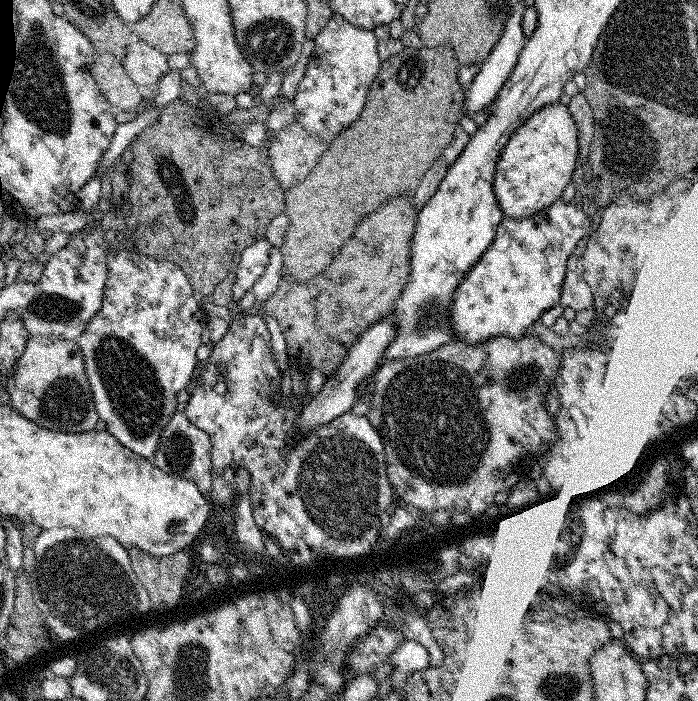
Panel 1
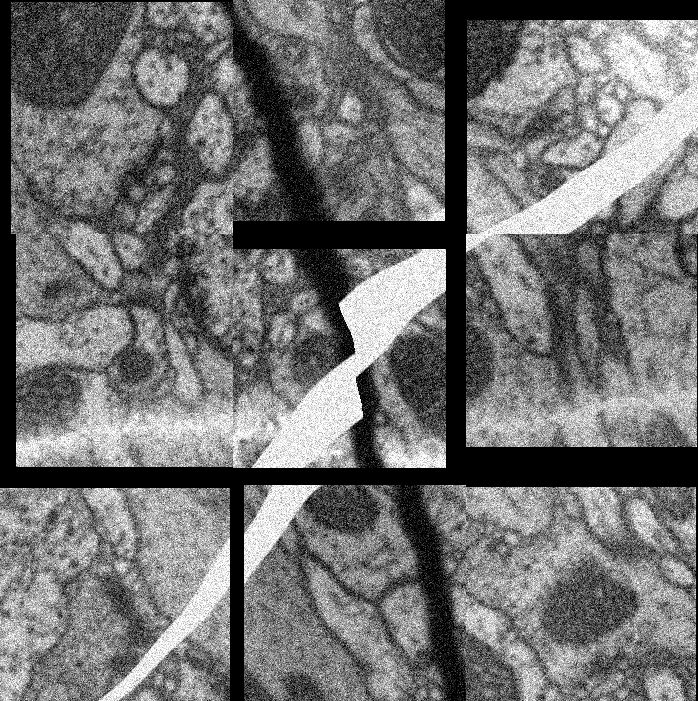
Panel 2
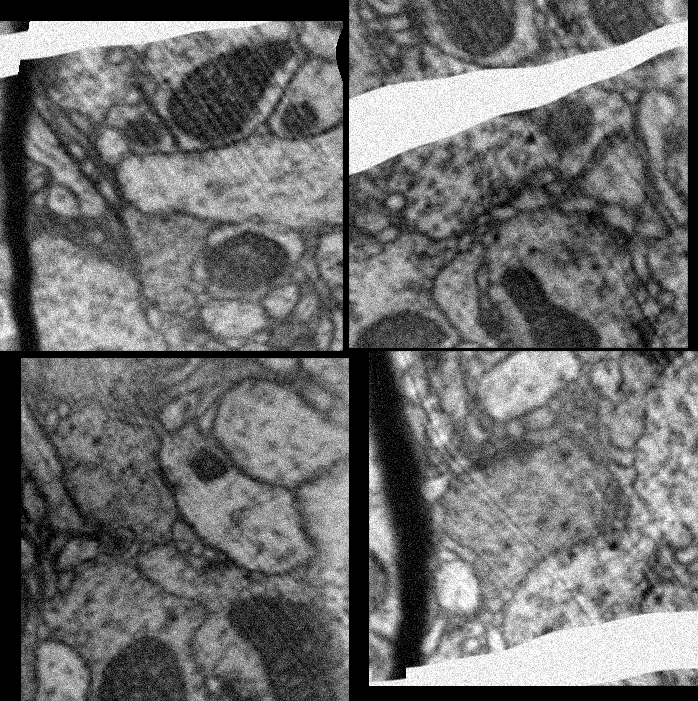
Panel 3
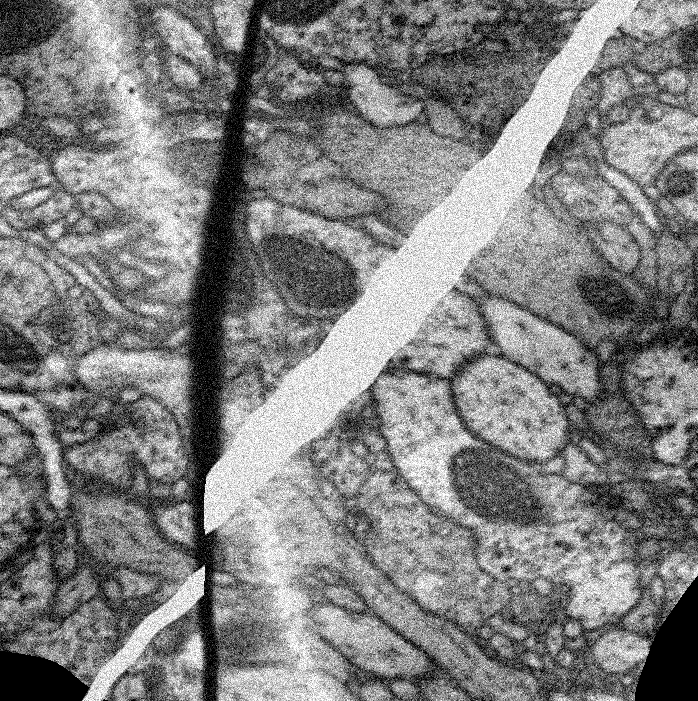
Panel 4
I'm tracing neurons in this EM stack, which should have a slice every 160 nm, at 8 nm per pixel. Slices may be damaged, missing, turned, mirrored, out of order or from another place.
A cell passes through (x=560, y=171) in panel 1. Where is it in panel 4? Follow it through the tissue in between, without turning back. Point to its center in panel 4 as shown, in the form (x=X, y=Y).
(x=504, y=404)

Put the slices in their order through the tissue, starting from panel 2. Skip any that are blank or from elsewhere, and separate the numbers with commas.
2, 4, 3, 1

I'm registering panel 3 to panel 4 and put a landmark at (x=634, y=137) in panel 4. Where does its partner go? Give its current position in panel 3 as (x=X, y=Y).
(x=530, y=402)

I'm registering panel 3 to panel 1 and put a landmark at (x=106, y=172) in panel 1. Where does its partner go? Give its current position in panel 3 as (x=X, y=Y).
(x=638, y=493)

